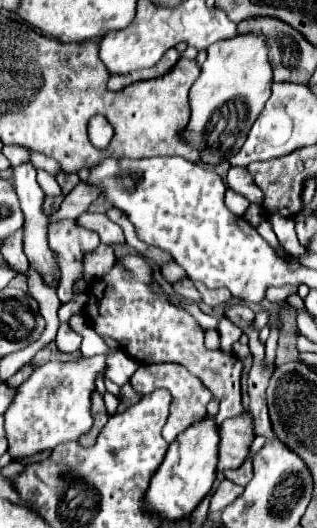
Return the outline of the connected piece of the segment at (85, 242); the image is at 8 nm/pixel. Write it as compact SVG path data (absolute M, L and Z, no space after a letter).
M73 220L49 226L49 248L57 254L57 262L61 262L61 284L57 296L63 304L73 298L73 286L83 278L83 256L97 246L97 232L81 228Z

